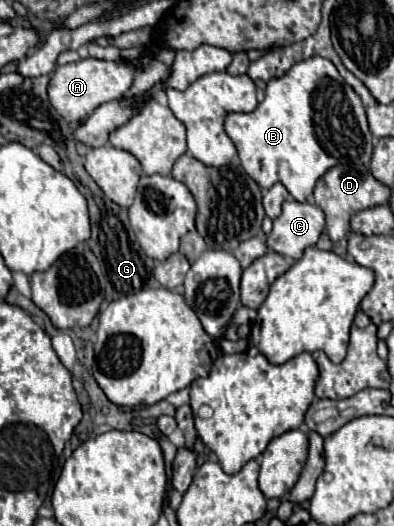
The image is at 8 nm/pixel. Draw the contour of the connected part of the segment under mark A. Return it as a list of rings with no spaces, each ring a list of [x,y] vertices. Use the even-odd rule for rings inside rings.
[[[81,59],[77,63],[67,63],[55,69],[49,87],[47,87],[47,95],[49,101],[53,105],[53,109],[57,111],[57,115],[61,115],[61,119],[69,125],[79,123],[81,119],[89,117],[93,113],[95,107],[99,107],[101,103],[113,101],[113,99],[121,99],[131,83],[133,83],[133,75],[135,75],[135,67],[133,65],[123,65],[123,61],[99,61],[99,59]]]

